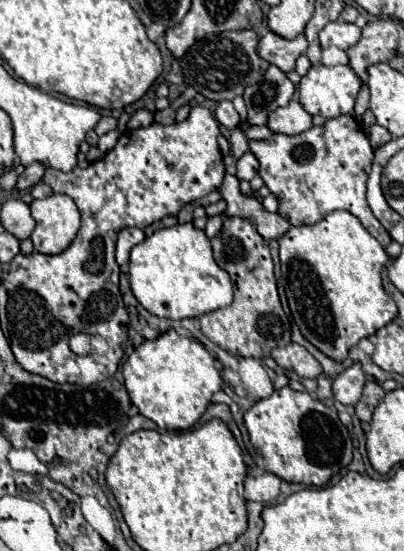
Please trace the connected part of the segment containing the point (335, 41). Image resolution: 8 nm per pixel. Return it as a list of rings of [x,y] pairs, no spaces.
[[[329,22],[321,32],[319,32],[319,42],[321,48],[335,46],[339,50],[349,50],[353,44],[357,44],[361,38],[361,30],[355,24],[349,22]]]

